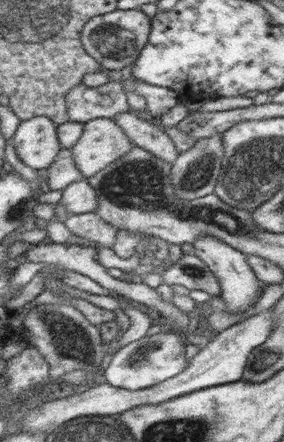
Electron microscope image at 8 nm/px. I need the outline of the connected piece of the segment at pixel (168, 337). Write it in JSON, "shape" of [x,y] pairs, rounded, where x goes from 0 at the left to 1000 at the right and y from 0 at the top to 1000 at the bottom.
{"shape":[[[560,751],[542,760],[511,758],[394,799],[359,851],[398,876],[482,885],[539,876],[630,848],[655,830],[665,830],[665,824],[665,814],[651,810],[651,781],[630,751]]]}

